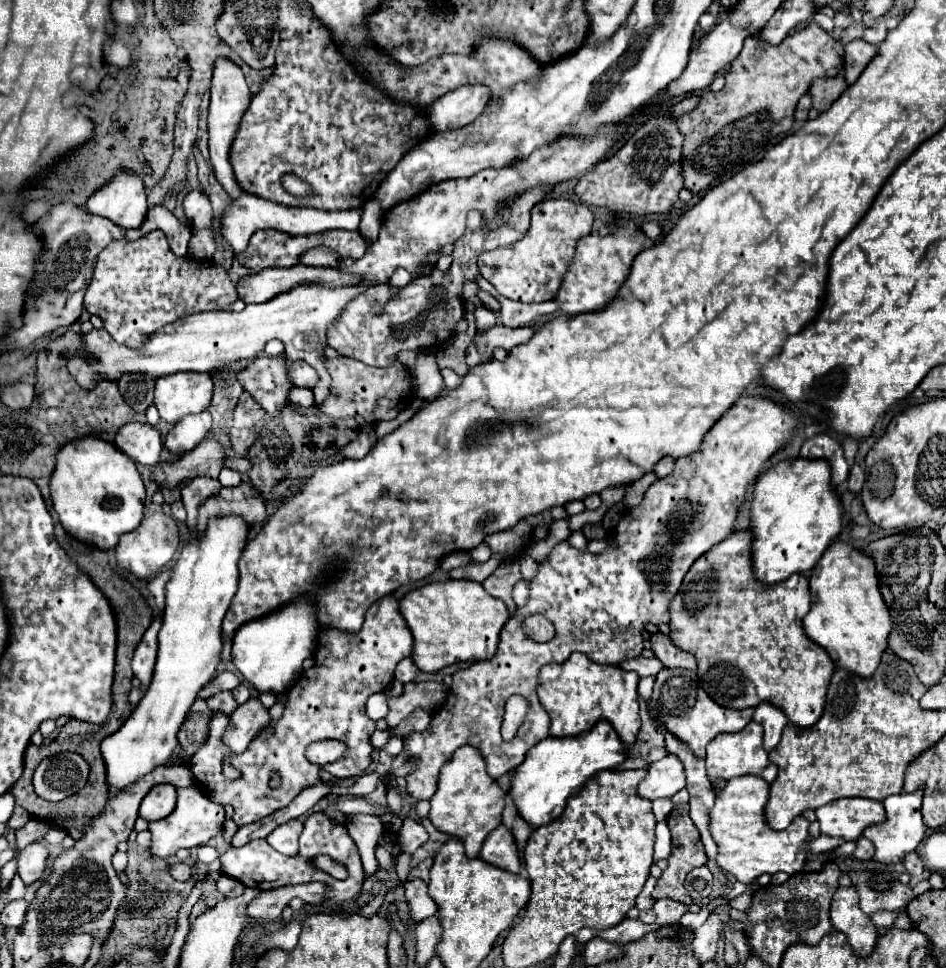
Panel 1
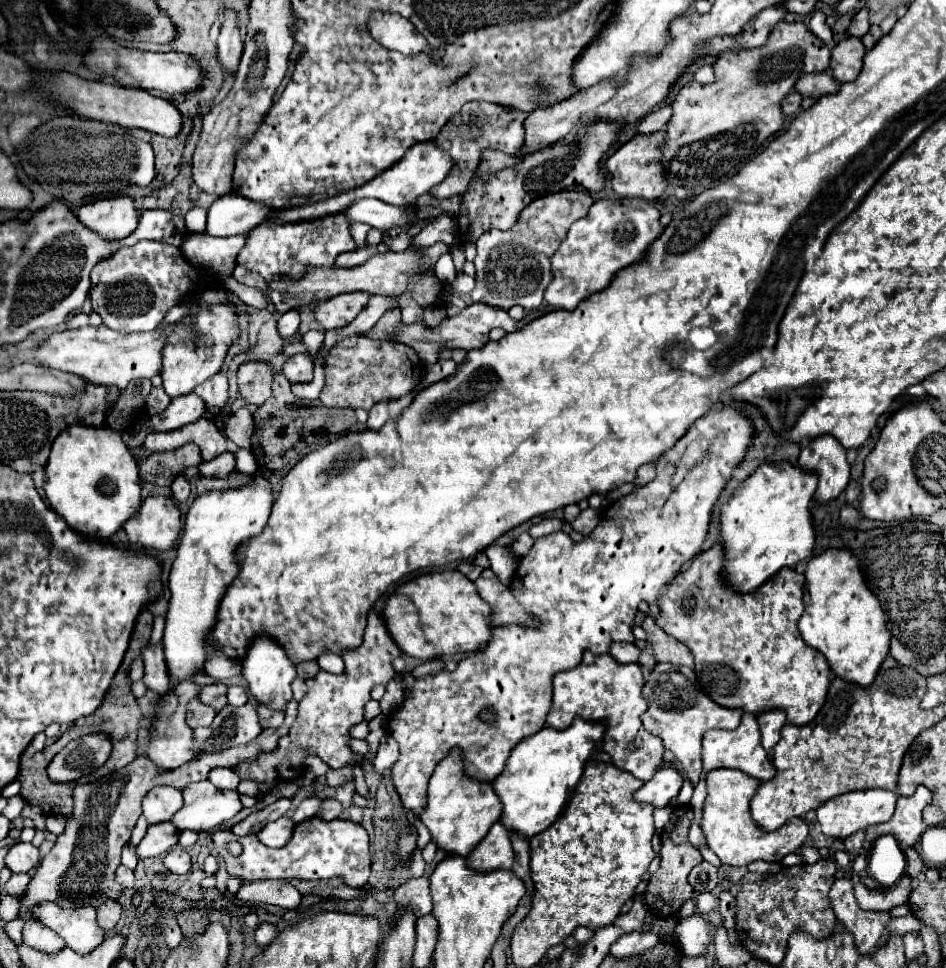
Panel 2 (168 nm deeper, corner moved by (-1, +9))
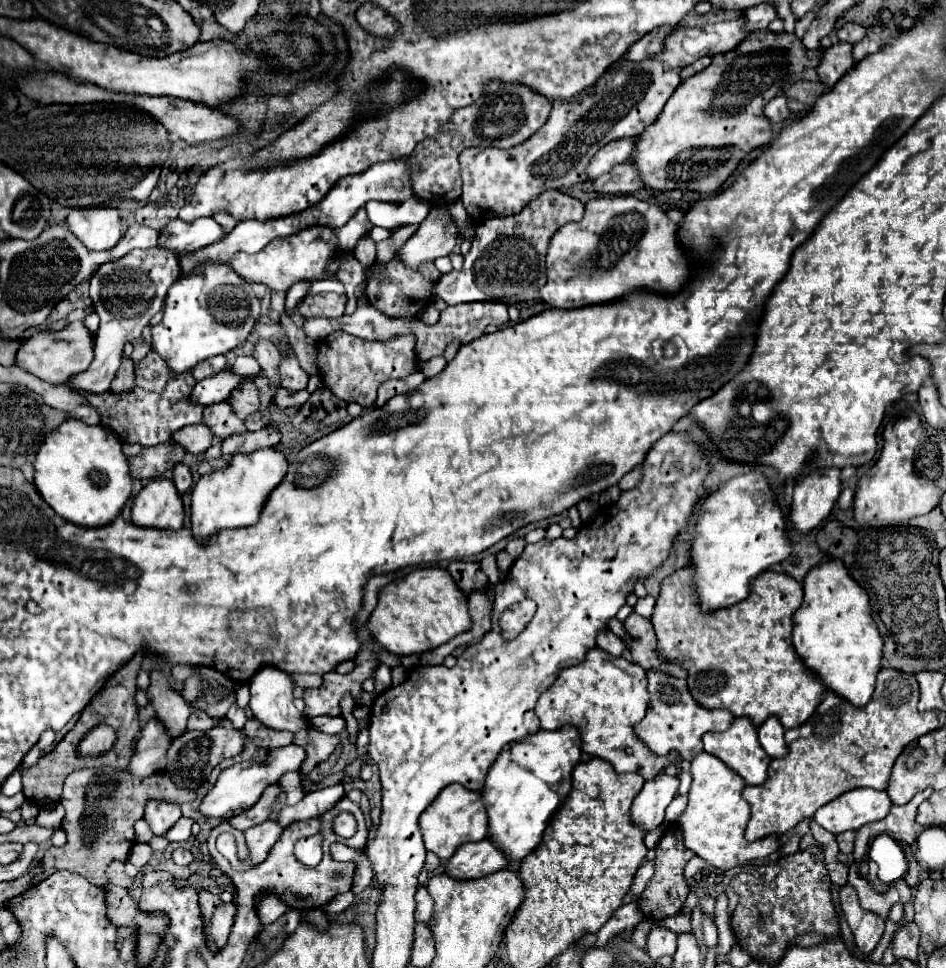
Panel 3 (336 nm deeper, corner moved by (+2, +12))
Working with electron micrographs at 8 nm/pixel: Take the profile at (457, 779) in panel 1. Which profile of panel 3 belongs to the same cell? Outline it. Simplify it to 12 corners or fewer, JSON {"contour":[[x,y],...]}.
{"contour":[[449,784],[421,814],[425,848],[449,860],[487,834],[481,794]]}

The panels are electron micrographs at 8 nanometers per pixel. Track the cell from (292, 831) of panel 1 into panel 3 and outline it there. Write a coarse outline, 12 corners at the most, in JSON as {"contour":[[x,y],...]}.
{"contour":[[273,820],[245,830],[249,858],[233,862],[243,872],[267,858],[283,828]]}

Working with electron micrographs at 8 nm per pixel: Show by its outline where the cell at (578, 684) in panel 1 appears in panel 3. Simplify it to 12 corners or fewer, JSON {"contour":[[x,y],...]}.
{"contour":[[593,648],[559,672],[535,714],[565,724],[615,772],[667,766],[633,734],[645,670]]}

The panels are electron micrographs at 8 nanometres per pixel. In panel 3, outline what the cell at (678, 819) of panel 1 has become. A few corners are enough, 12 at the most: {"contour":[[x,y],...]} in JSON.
{"contour":[[679,826],[657,844],[655,874],[639,898],[647,920],[677,914],[695,856]]}

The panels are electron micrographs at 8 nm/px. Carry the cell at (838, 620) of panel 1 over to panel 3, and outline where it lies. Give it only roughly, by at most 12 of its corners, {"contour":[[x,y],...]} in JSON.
{"contour":[[839,560],[813,568],[793,648],[825,690],[863,708],[883,640]]}

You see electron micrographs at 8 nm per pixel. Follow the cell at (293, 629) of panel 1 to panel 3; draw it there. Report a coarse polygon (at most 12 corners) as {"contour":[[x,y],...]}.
{"contour":[[261,668],[249,682],[253,716],[297,732],[307,718],[293,704],[291,676]]}

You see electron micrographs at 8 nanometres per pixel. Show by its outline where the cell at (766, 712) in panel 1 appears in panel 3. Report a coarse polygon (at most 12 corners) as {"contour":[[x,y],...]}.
{"contour":[[775,720],[759,728],[759,742],[771,758],[787,756],[785,728]]}

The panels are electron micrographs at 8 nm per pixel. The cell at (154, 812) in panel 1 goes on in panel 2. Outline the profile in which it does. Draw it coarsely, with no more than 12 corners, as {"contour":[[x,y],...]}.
{"contour":[[154,787],[142,801],[150,825],[170,821],[182,807],[182,791]]}

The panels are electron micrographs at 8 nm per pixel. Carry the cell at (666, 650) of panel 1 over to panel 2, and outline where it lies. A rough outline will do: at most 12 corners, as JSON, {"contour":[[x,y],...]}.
{"contour":[[644,619],[658,661],[694,667],[688,647]]}

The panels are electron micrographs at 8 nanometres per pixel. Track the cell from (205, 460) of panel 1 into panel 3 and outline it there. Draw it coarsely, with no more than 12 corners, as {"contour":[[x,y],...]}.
{"contour":[[173,440],[129,458],[131,476],[157,478],[181,462]]}

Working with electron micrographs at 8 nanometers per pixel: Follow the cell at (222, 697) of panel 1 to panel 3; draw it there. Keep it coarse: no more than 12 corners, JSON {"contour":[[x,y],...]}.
{"contour":[[199,668],[181,696],[221,720],[235,704],[235,684],[215,668]]}

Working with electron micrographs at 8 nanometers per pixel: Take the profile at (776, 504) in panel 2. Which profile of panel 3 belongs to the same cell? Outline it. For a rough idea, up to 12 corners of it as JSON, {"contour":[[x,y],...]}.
{"contour":[[759,472],[703,500],[689,552],[703,612],[789,556]]}

